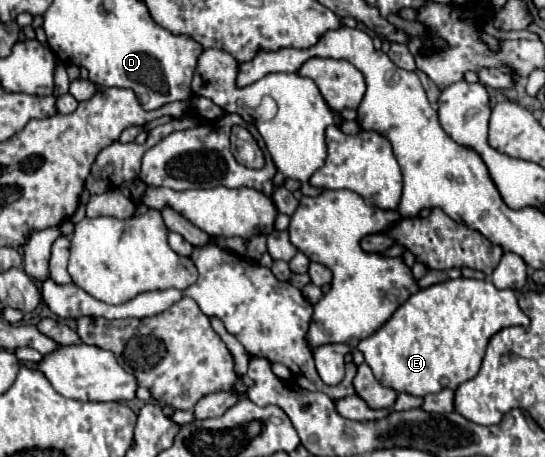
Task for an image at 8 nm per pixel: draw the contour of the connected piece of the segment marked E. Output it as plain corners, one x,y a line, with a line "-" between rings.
447,279
443,283
431,285
421,289
419,293
411,295
395,313
393,317
371,337
363,339
357,349
363,353
365,363
371,367
375,379
397,393
409,395
429,395
439,393
441,389
457,389
461,383
473,379
481,367
485,347
489,339
513,325
529,325
529,317
519,309
517,297
511,289
497,289
491,281
483,279

